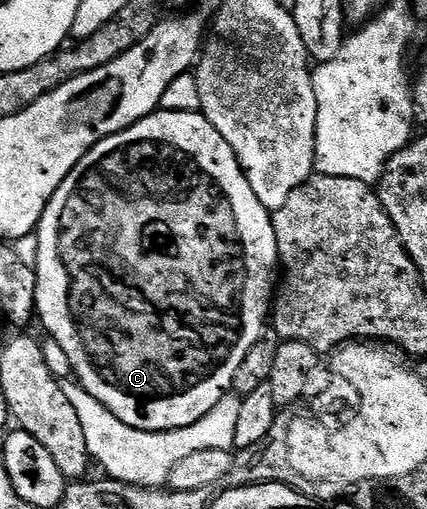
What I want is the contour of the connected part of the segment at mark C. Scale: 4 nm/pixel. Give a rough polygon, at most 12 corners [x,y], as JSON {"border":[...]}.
{"border":[[202,111],[90,148],[37,320],[125,426],[193,426],[277,234]]}

